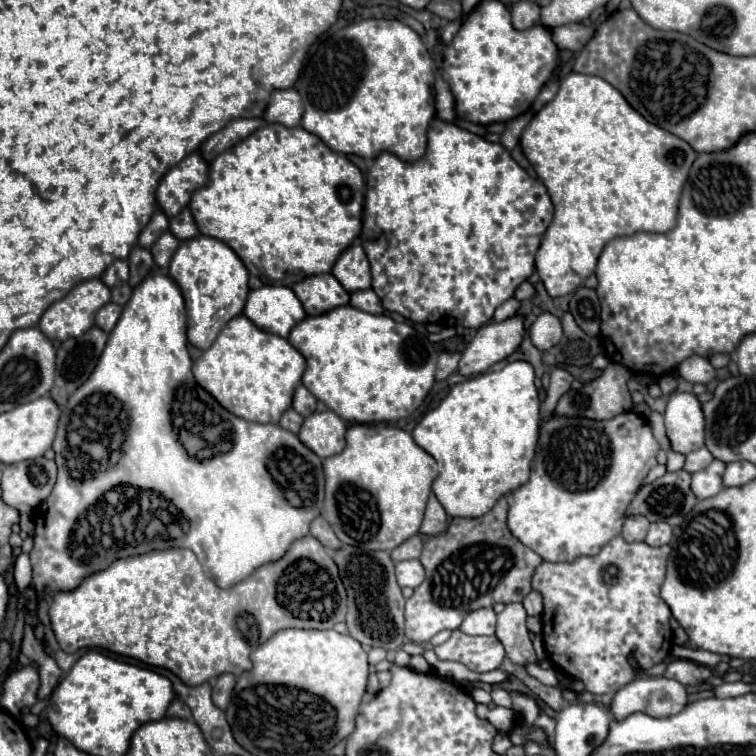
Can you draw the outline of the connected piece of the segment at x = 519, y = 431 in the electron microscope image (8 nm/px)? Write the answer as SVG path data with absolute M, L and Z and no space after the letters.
M510 361L500 371L488 371L458 383L448 397L414 427L414 441L444 467L438 471L432 491L450 517L482 517L494 507L500 495L506 495L528 481L530 463L540 437L540 399L534 379L534 367L530 363Z

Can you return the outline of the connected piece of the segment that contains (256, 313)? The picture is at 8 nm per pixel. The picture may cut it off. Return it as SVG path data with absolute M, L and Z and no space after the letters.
M264 285L250 291L244 315L258 329L288 337L290 329L306 317L306 311L290 287Z

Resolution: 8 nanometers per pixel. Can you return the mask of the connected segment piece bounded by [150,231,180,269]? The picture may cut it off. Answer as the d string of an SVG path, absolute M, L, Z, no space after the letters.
M170 231L162 233L160 239L150 247L156 265L162 267L162 269L166 269L168 263L170 263L170 259L172 259L172 255L174 255L174 251L178 249L178 245L180 245L180 241Z

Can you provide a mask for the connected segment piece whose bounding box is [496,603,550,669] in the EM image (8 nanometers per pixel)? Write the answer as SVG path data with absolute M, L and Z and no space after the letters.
M510 603L504 607L504 611L498 615L498 627L496 627L496 637L500 639L500 643L506 649L506 657L512 663L518 665L528 665L528 663L536 663L540 667L550 667L550 661L538 661L534 647L532 647L532 639L530 639L530 631L526 627L526 611L522 603Z

